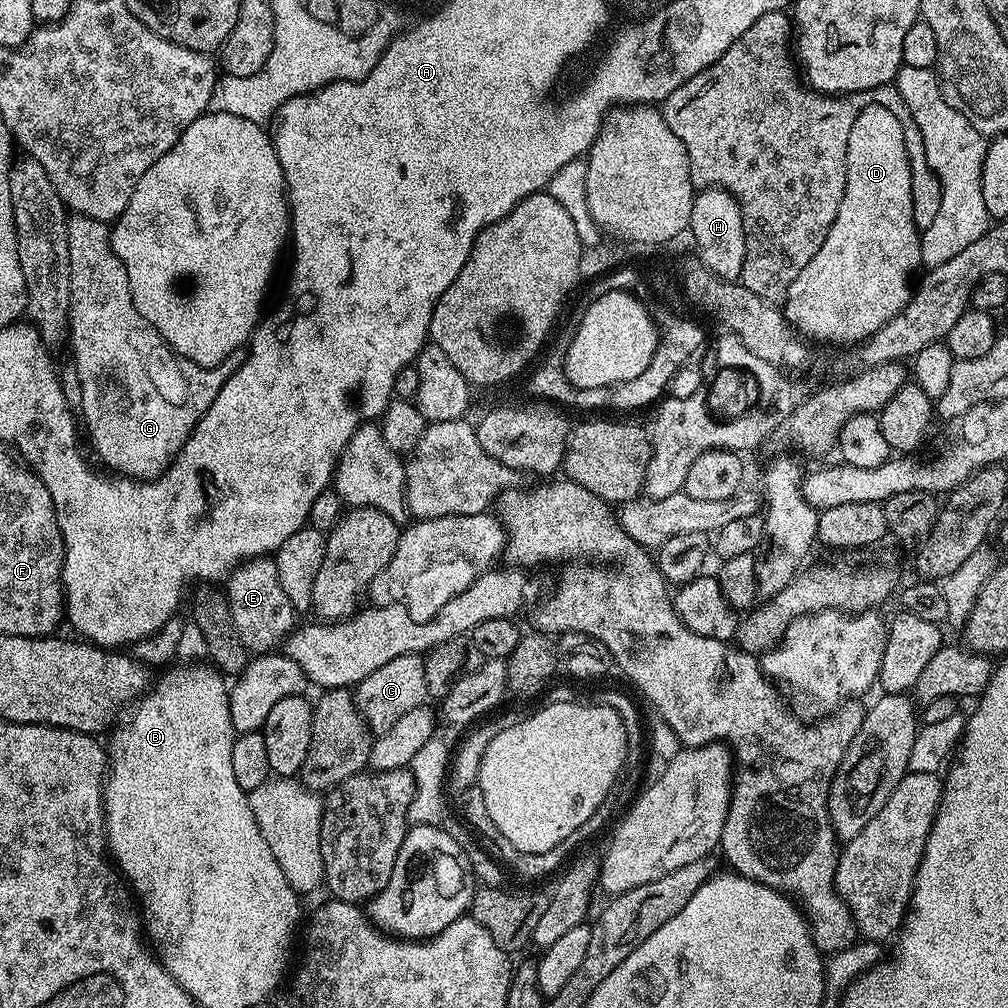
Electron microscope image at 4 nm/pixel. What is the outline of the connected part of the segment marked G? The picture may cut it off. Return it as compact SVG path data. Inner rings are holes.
M89 216L68 217L68 241L70 242L70 348L78 368L78 387L82 390L82 422L88 426L96 452L109 464L113 473L133 480L155 480L163 476L172 465L185 442L192 437L194 426L206 414L214 402L218 390L222 390L230 374L240 367L242 360L233 354L217 368L199 368L193 360L181 361L180 357L163 342L154 341L150 322L138 314L132 301L130 282L126 278L126 266L114 254L110 228L103 220Z

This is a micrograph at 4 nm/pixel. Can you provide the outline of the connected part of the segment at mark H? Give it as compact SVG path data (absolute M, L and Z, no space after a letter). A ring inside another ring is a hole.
M701 188L693 195L687 231L692 232L699 263L719 280L739 281L746 262L746 234L742 210L738 202L724 188Z

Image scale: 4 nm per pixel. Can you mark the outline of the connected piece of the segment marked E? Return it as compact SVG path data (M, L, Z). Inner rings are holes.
M256 556L253 560L241 562L228 577L226 587L226 601L233 615L234 626L249 653L275 653L298 624L298 613L290 598L286 598L286 590L282 590L278 582L275 559Z

